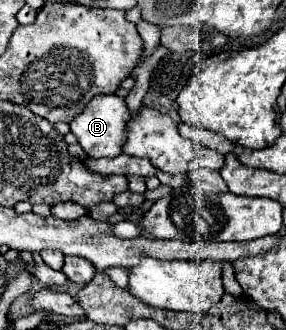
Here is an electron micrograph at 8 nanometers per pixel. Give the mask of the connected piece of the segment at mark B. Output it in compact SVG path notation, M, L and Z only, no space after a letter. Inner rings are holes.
M99 94L89 100L85 110L81 114L77 114L69 126L71 126L71 132L75 134L77 142L81 144L81 148L87 152L87 156L115 158L121 154L121 148L125 144L125 130L127 130L129 116L131 116L131 112L123 98L119 98L117 94Z

